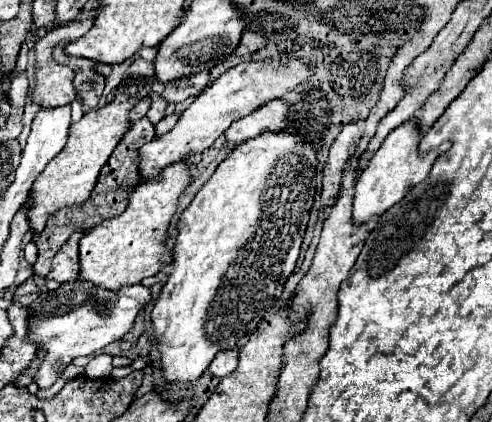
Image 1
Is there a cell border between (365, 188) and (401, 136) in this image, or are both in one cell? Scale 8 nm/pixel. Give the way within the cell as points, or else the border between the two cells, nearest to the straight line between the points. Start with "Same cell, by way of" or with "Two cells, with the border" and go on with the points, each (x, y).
Same cell, by way of (382, 162)

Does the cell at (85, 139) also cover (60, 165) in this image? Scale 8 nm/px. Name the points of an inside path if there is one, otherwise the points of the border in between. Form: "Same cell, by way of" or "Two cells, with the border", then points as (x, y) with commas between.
Same cell, by way of (76, 153)

